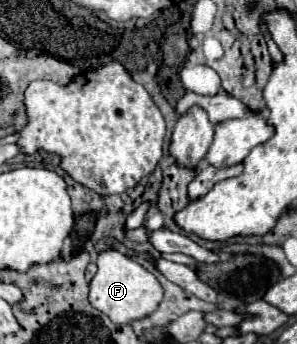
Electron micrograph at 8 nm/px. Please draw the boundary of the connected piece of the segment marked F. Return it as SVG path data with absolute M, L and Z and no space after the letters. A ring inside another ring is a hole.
M117 250L101 252L97 258L97 268L97 274L89 282L89 302L93 308L107 314L113 324L123 326L151 316L163 300L163 288L157 282L157 278L151 272L147 272L141 264L137 264L133 258Z

